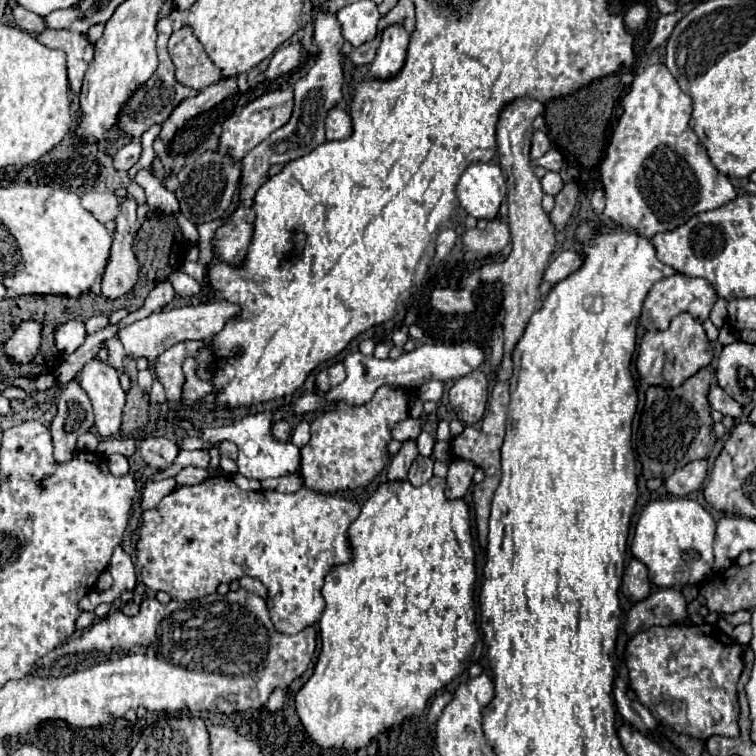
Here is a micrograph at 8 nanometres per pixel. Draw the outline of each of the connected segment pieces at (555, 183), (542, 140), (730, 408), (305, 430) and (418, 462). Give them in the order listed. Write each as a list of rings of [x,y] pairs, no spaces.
[[[548,171],[547,174],[543,176],[541,179],[541,184],[543,192],[552,196],[556,196],[559,190],[561,190],[561,188],[564,186],[561,176],[559,176],[557,172],[553,171]]]
[[[535,130],[533,140],[531,140],[531,158],[533,160],[541,158],[549,148],[551,148],[551,140],[547,138],[547,134],[541,130]]]
[[[719,386],[711,388],[709,394],[709,402],[713,410],[719,410],[723,416],[731,416],[731,418],[739,418],[743,414],[743,406],[737,404],[737,400],[733,400],[729,394],[725,394]]]
[[[301,420],[301,422],[297,424],[291,442],[293,442],[297,448],[301,448],[301,446],[305,446],[305,444],[309,442],[309,422],[307,422],[307,420]]]
[[[417,456],[409,468],[409,482],[413,486],[421,486],[421,484],[427,484],[431,476],[433,476],[433,458]]]

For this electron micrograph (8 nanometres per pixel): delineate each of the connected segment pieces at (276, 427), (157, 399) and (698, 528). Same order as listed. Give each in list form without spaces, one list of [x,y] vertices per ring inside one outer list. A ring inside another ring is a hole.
[[[277,420],[277,424],[273,424],[271,432],[273,432],[273,436],[275,436],[277,440],[281,440],[281,442],[287,442],[287,440],[291,438],[291,426],[289,426],[287,420]]]
[[[156,378],[149,392],[149,400],[151,404],[163,403],[166,400],[163,385]]]
[[[689,498],[655,500],[643,508],[637,520],[631,554],[649,568],[649,580],[659,588],[699,584],[713,568],[713,536],[715,520],[699,502]]]

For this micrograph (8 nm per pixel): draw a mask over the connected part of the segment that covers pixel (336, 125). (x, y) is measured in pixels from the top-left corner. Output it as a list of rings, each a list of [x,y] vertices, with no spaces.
[[[333,108],[327,114],[325,130],[327,130],[327,140],[345,140],[345,138],[349,138],[351,132],[353,132],[349,112],[341,110],[341,108]]]

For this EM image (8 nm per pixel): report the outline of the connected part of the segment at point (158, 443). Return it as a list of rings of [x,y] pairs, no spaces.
[[[153,436],[153,438],[141,440],[139,452],[141,452],[143,460],[145,460],[151,468],[163,470],[163,468],[167,468],[167,466],[175,460],[175,456],[177,456],[177,452],[179,452],[179,446],[177,446],[175,442],[171,442],[171,440],[167,440],[167,438],[157,438],[157,436]]]

